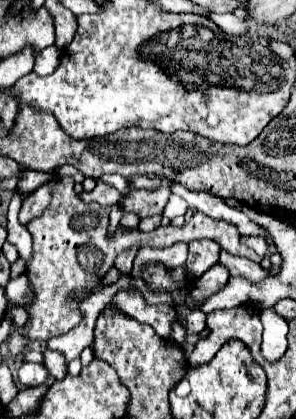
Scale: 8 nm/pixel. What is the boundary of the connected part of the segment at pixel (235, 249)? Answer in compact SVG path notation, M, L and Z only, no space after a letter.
M53 177L49 181L51 185L51 203L49 207L37 217L35 221L29 221L25 227L33 237L33 255L27 263L27 277L35 291L35 301L29 305L29 321L31 327L27 327L27 337L31 341L49 341L51 337L59 337L67 331L71 331L75 325L81 323L79 303L75 299L69 299L69 295L77 289L95 291L99 289L101 277L113 267L115 257L133 247L169 247L177 241L193 241L193 239L211 239L221 245L221 249L229 251L231 255L247 257L255 263L261 261L261 257L239 243L239 231L235 225L229 225L225 221L215 221L207 217L205 213L197 211L195 215L183 225L183 227L159 227L151 233L125 231L117 229L117 233L107 239L107 223L109 223L109 209L101 207L99 203L83 203L77 199L73 191L73 179L71 177Z

